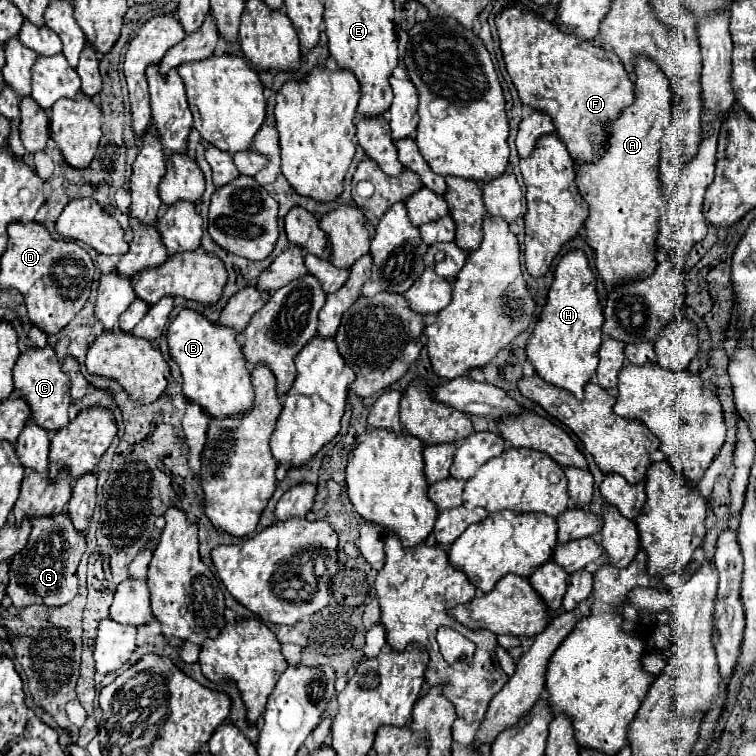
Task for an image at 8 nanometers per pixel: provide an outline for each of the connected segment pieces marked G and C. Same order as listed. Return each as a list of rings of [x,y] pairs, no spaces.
[[[56,514],[48,518],[34,518],[28,546],[16,554],[10,562],[10,582],[6,594],[16,608],[30,604],[62,606],[70,602],[78,592],[76,568],[86,548],[86,538],[76,532],[66,514]]]
[[[50,346],[44,348],[28,348],[20,354],[14,366],[14,392],[24,398],[32,410],[32,420],[48,430],[56,432],[60,426],[68,424],[68,408],[70,408],[70,378],[60,370],[58,356]]]

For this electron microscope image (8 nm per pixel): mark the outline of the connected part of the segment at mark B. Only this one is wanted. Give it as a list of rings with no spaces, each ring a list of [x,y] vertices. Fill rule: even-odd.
[[[182,310],[168,326],[168,348],[182,372],[182,392],[188,402],[204,408],[210,418],[248,414],[254,402],[254,390],[234,330],[212,324],[192,310]]]

